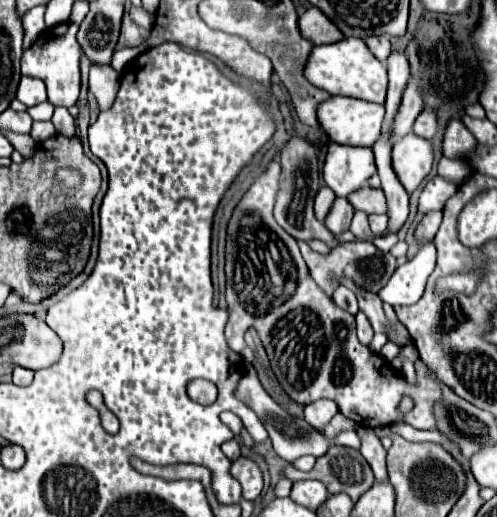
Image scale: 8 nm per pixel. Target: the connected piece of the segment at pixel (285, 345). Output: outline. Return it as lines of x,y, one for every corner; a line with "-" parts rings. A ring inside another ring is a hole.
271,161
267,169
251,183
247,193
241,197
227,225
227,243
225,243
225,275
227,275
227,313
229,321
225,325
225,337
239,337
239,329
257,329
257,335
267,351
271,369
283,387
283,391
297,403
309,405
317,399
331,399
337,403
339,411
349,419
357,421
363,427
385,427
391,423
405,421
415,429
433,429
433,399
441,397
439,385
429,377
431,371
417,361
417,379
419,385
409,385
401,373
393,373
391,365
383,357
373,357
373,353
357,341
355,317
343,311
333,303
331,297
325,297
313,279
309,277
307,265
299,253
297,241
285,233
273,219
273,201
277,193
281,167
277,161
-
403,397
413,399
413,409
409,413
399,411

